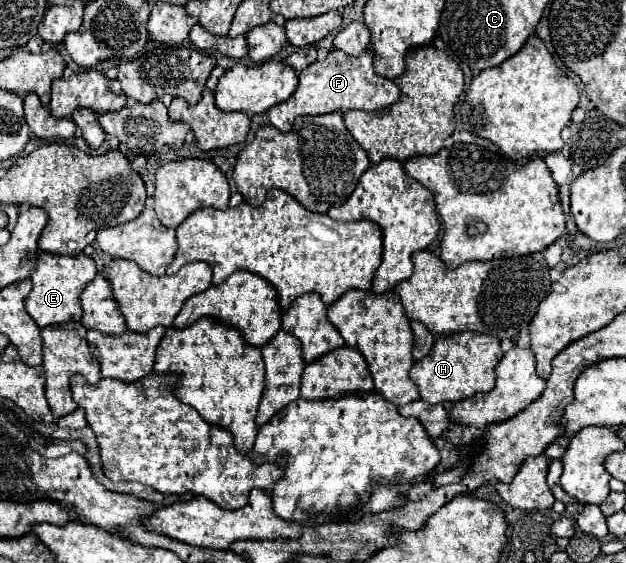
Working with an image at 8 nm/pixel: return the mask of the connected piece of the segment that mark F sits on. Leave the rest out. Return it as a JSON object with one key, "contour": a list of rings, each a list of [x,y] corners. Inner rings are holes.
{"contour":[[[331,50],[323,62],[309,64],[309,68],[305,68],[299,74],[299,86],[297,86],[295,94],[289,100],[285,100],[283,104],[277,104],[267,112],[271,124],[281,132],[289,132],[291,124],[297,116],[329,114],[335,110],[345,112],[351,108],[379,110],[379,108],[391,106],[399,98],[401,90],[393,80],[381,78],[375,74],[373,56],[375,54],[371,50],[365,50],[359,56],[345,56],[345,52]]]}

